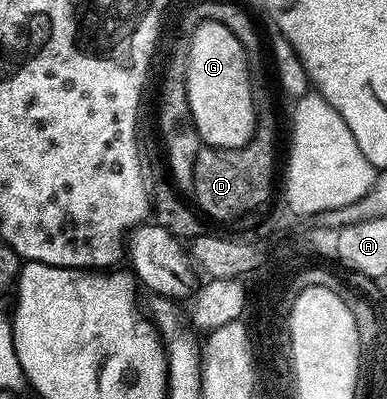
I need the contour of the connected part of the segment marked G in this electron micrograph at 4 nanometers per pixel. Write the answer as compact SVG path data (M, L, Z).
M218 22L199 24L191 36L186 86L191 116L206 147L238 150L252 142L257 133L256 110L252 103L254 83L249 76L243 45L235 40L233 33Z

